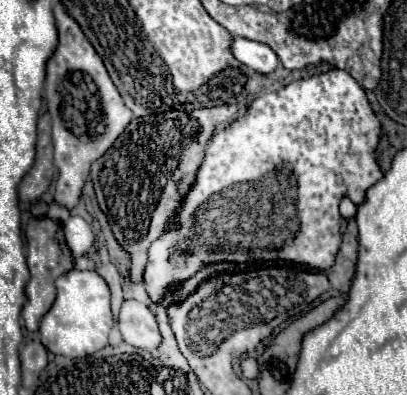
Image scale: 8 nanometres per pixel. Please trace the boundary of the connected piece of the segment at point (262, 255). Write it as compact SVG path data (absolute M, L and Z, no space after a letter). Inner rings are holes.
M341 69L291 81L279 91L257 97L245 115L211 137L205 151L205 163L177 215L179 227L167 229L161 239L151 245L145 271L145 289L151 301L157 301L173 281L191 277L205 263L283 259L315 269L329 269L341 245L341 215L337 207L341 197L349 195L355 205L361 203L365 191L383 175L373 157L379 135L381 123L375 117L365 91Z

